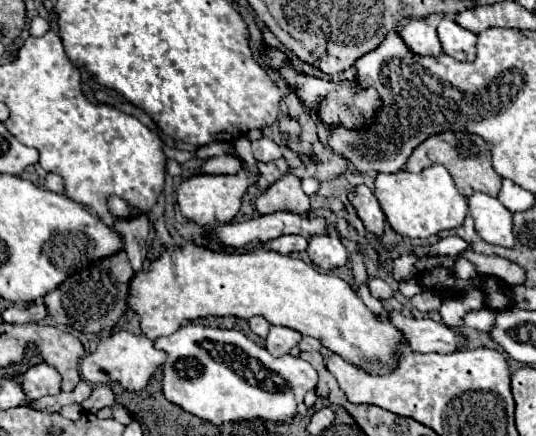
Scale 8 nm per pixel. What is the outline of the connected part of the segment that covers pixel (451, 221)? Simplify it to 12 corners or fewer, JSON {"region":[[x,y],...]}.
{"region":[[449,170],[381,172],[391,228],[427,238],[469,214]]}

